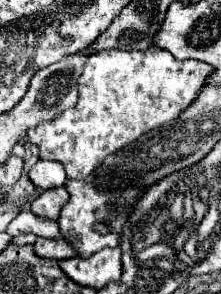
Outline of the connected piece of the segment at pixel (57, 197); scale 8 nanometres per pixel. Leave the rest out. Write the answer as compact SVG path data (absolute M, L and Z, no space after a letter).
M50 188L44 190L34 202L32 202L32 212L38 214L40 218L50 218L50 220L58 220L58 214L64 206L64 202L68 202L68 192L66 188Z

